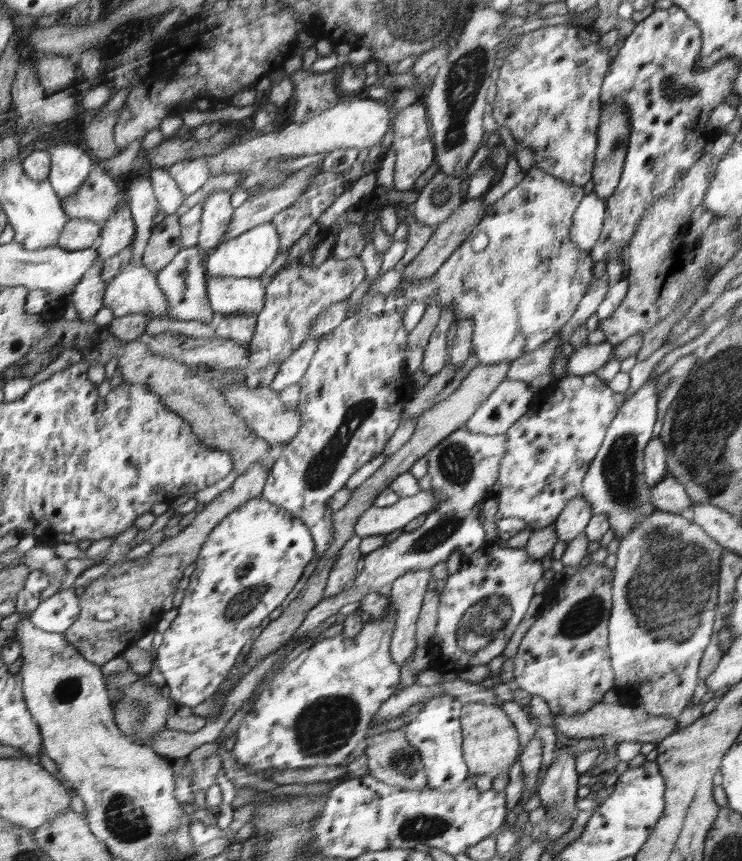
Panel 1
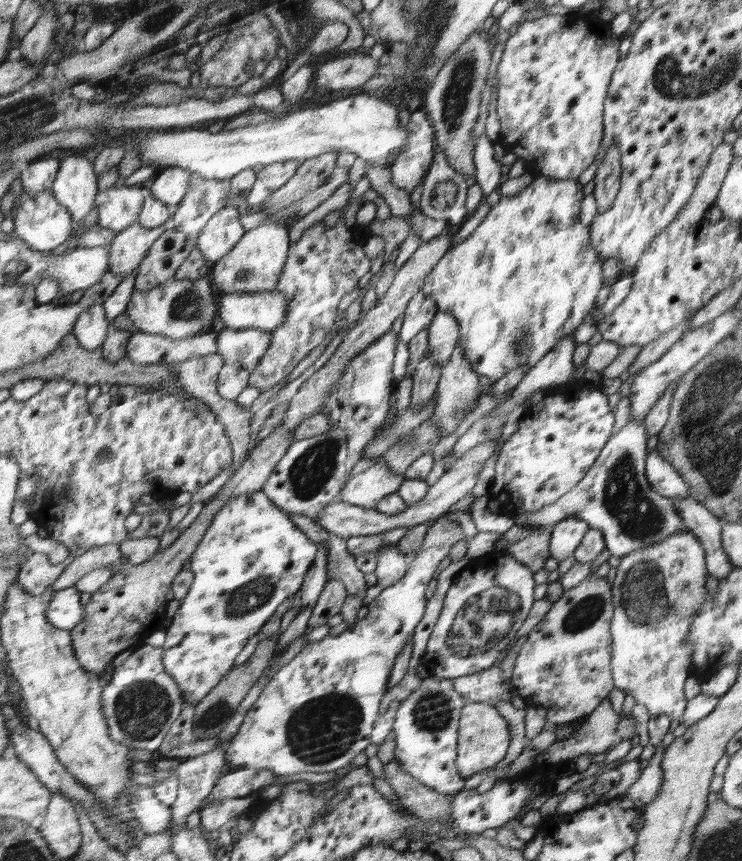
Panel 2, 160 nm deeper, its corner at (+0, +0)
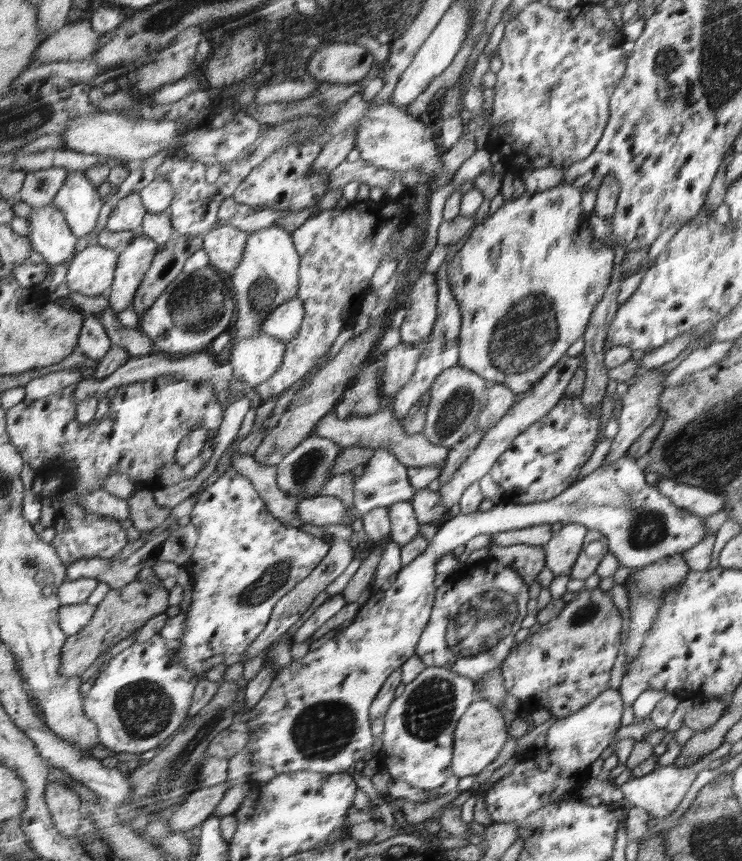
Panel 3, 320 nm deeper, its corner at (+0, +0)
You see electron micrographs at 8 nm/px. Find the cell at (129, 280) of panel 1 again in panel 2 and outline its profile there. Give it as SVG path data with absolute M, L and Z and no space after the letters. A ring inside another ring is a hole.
M206 275L196 280L176 280L172 277L148 292L134 289L124 314L130 316L130 320L139 331L161 334L178 340L201 332L213 331L212 324L219 307L220 303L216 300Z

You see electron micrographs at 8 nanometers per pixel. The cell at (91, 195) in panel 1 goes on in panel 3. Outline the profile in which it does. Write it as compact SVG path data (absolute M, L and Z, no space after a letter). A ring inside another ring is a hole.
M134 191L118 201L105 228L111 232L139 231L146 213L139 193Z

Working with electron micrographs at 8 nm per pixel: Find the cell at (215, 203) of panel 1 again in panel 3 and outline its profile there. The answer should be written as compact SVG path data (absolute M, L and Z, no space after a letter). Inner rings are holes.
M216 222L214 229L203 237L201 246L209 256L209 264L229 274L241 262L250 234L224 222Z

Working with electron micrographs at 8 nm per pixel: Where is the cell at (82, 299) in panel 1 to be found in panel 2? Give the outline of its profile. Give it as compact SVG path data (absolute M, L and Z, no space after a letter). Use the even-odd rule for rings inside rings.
M93 304L80 316L75 328L75 335L80 339L84 348L98 348L103 345L109 331L109 320L106 318L104 307Z

